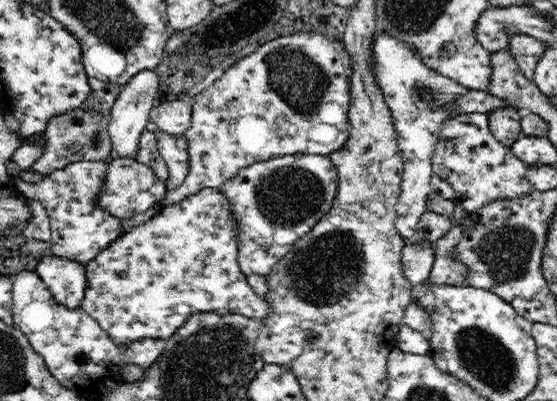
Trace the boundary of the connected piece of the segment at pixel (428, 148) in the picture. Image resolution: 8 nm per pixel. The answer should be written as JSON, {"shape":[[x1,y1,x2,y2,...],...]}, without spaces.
{"shape":[[377,31,374,41,374,66,376,78,386,98,394,119,395,132,403,159,403,180,399,202,396,204,395,226,406,240,417,236,420,215,428,211,426,201,433,191,431,186,432,153,437,143,437,132,449,116,455,115,453,99,466,92,467,88,450,78,428,69,419,55,413,53,404,42]]}

